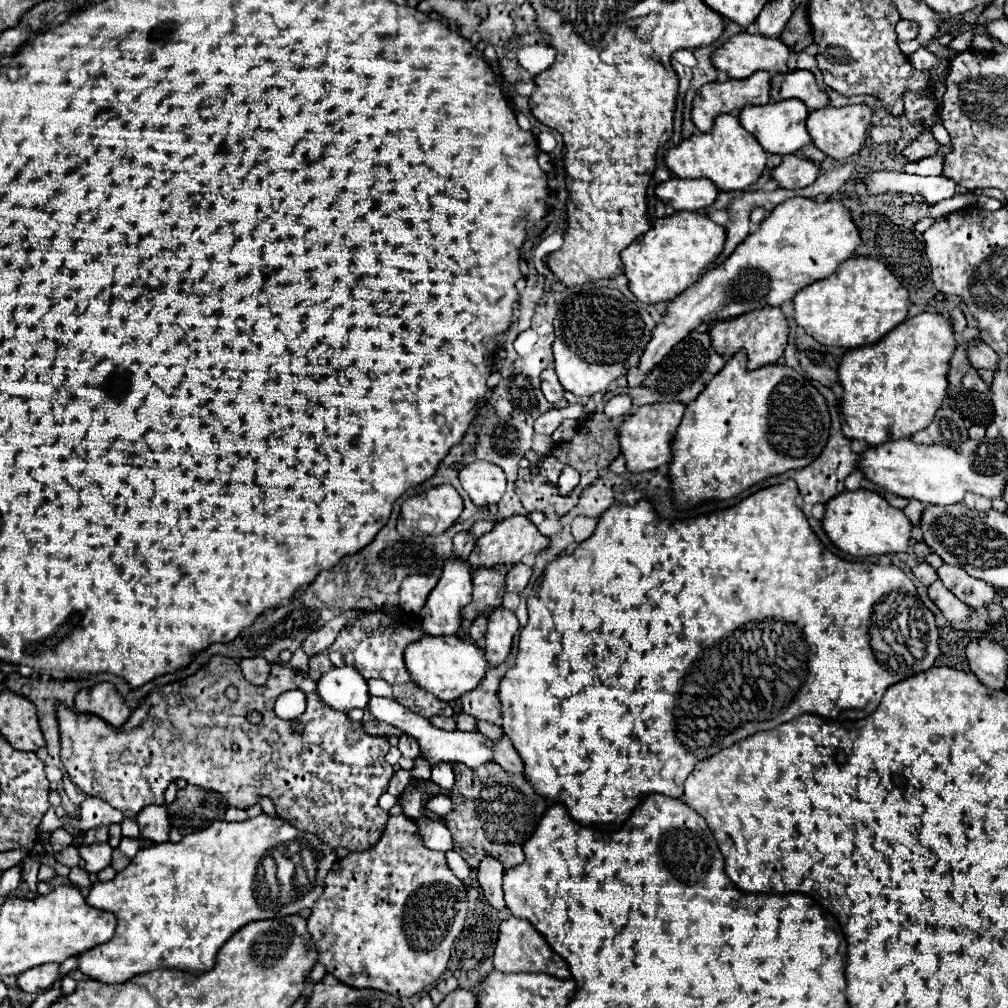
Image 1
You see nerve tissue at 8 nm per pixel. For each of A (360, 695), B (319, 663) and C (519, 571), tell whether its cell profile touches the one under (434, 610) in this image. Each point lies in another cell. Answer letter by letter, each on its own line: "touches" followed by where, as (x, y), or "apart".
A: apart
B: apart
C: apart

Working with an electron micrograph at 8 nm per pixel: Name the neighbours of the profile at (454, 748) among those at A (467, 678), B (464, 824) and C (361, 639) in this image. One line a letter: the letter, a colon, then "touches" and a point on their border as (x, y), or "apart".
A: apart
B: touches (472, 767)
C: touches (409, 709)

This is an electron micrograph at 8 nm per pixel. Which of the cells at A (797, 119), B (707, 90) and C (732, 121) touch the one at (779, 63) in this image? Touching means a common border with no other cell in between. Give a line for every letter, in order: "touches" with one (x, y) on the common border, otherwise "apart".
A: apart
B: touches (753, 73)
C: apart

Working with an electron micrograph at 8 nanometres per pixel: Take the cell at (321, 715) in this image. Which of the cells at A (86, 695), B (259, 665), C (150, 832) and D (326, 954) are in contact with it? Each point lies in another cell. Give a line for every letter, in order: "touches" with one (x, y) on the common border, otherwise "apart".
A: touches (124, 723)
B: touches (250, 681)
C: touches (148, 805)
D: touches (376, 841)

